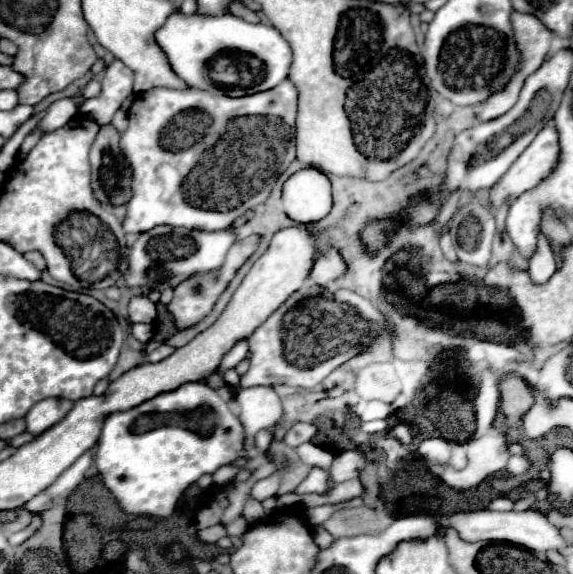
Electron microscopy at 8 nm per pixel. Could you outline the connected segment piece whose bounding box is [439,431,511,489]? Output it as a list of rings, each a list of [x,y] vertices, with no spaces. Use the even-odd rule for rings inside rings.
[[[501,431],[475,439],[469,445],[471,451],[469,451],[467,467],[457,471],[451,465],[445,465],[439,473],[439,479],[453,489],[477,487],[485,477],[493,475],[499,469],[505,469],[509,457],[511,457],[511,453],[507,449],[509,445],[511,445],[511,441]]]

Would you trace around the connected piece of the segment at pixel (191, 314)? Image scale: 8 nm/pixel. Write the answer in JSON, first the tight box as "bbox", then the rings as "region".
{"bbox":[167,237,257,329],"region":[[[247,237],[247,239],[243,239],[243,241],[237,241],[237,243],[229,249],[229,253],[227,253],[227,257],[225,257],[225,263],[221,265],[221,269],[209,271],[209,273],[193,273],[191,277],[187,277],[185,281],[181,281],[181,283],[175,287],[173,301],[167,305],[167,309],[169,309],[169,313],[175,317],[179,329],[193,327],[193,325],[197,325],[203,317],[207,317],[207,315],[211,313],[211,309],[213,309],[217,297],[225,291],[225,287],[227,287],[227,283],[233,279],[235,271],[237,271],[237,269],[243,265],[243,261],[255,251],[255,241],[257,241],[257,237]]]}

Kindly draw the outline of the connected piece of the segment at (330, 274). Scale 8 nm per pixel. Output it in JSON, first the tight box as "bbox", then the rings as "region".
{"bbox":[309,251,345,287],"region":[[[327,251],[327,253],[317,255],[317,263],[313,265],[309,281],[325,287],[327,281],[339,277],[341,273],[345,273],[345,263],[341,261],[339,253],[337,251]]]}

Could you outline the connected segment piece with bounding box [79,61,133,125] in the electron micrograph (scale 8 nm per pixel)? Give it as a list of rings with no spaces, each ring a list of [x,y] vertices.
[[[113,61],[105,69],[101,87],[101,95],[95,99],[87,99],[83,107],[79,107],[79,111],[95,123],[107,125],[111,123],[111,117],[123,105],[123,101],[133,95],[133,71],[121,61]]]

